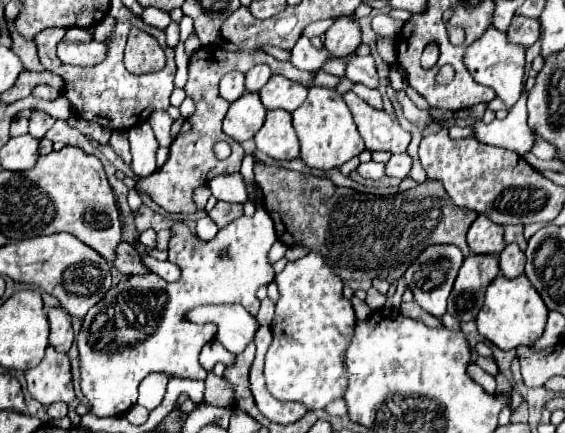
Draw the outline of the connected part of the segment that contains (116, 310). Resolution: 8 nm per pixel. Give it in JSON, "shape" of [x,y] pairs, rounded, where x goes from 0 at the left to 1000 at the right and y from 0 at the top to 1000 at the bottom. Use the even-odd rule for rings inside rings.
{"shape":[[[455,480],[448,499],[419,503],[416,513],[388,531],[384,545],[370,559],[359,559],[345,540],[338,540],[327,517],[306,517],[303,531],[310,545],[299,557],[297,600],[320,619],[320,642],[313,651],[288,651],[288,642],[260,628],[228,637],[225,647],[200,661],[182,688],[182,697],[168,702],[154,721],[143,767],[136,771],[136,799],[143,822],[143,905],[158,928],[161,956],[168,961],[211,961],[225,952],[242,928],[242,891],[260,864],[285,859],[299,864],[299,873],[359,878],[366,859],[352,845],[349,827],[356,804],[381,781],[384,753],[377,746],[336,746],[324,725],[338,716],[338,707],[416,697],[430,704],[444,730],[451,730],[458,716],[458,693],[451,688],[455,665],[483,651],[487,628],[476,610],[476,573],[487,564],[490,545],[483,508],[469,480]],[[395,573],[402,573],[402,587],[388,591]]]}

